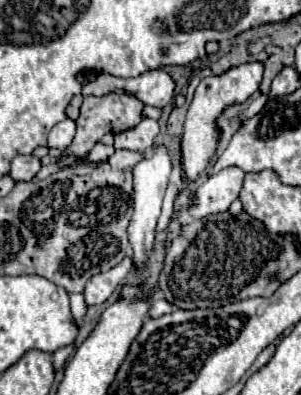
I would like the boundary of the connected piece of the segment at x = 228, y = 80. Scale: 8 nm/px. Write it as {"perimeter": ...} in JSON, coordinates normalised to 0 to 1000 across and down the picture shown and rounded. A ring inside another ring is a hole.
{"perimeter":[[[814,159],[794,170],[761,175],[754,185],[728,190],[728,195],[688,195],[661,210],[648,246],[635,256],[635,271],[621,281],[621,301],[615,301],[615,332],[608,332],[608,428],[615,428],[615,448],[621,458],[648,458],[661,448],[661,438],[681,433],[714,367],[721,367],[721,327],[714,327],[714,301],[728,296],[728,286],[767,266],[767,261],[807,261],[827,241],[841,241],[867,210],[874,195],[874,165],[867,159]]]}

